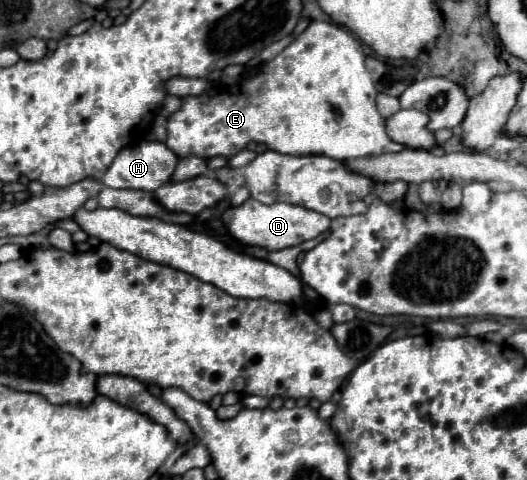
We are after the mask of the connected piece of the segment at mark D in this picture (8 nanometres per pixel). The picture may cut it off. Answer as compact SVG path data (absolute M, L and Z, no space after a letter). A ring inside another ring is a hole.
M247 199L241 207L235 209L227 209L221 215L221 221L225 223L227 231L231 233L233 239L237 239L243 245L257 245L257 247L265 247L269 251L277 251L277 249L285 249L285 247L293 247L299 245L303 241L311 241L317 235L325 233L331 225L331 219L305 209L305 207L297 207L291 203L273 203L273 205L263 205L255 199Z

